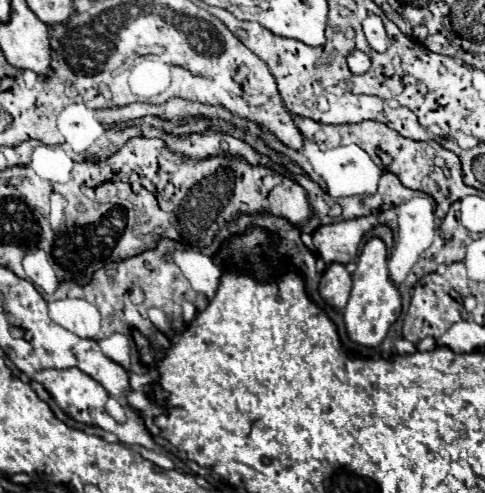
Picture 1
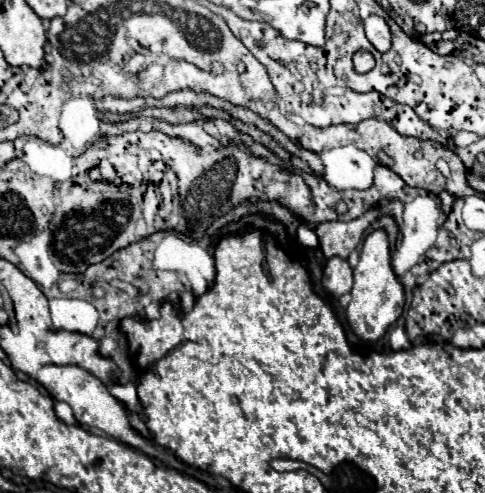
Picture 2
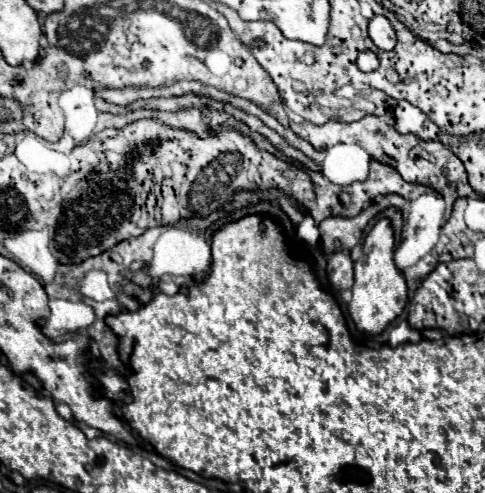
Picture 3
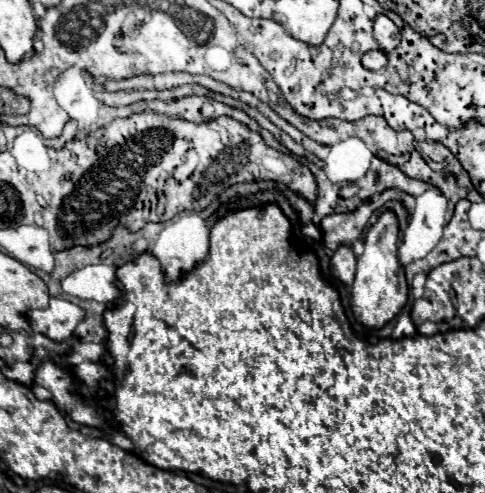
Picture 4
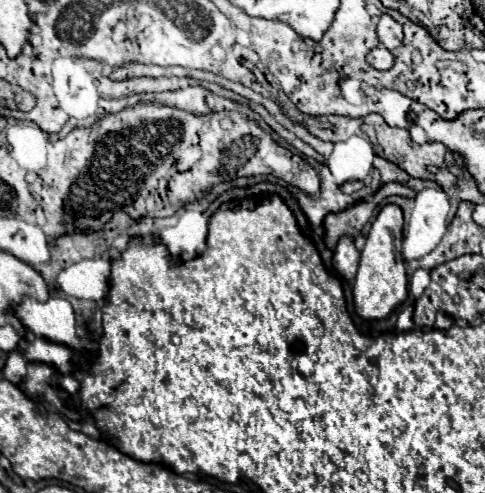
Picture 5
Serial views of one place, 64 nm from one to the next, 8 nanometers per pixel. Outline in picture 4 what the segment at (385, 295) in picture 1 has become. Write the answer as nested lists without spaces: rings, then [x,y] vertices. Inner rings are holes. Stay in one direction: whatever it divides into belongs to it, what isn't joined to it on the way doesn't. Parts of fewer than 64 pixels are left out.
[[[384,212],[364,238],[364,254],[356,264],[356,280],[352,284],[354,318],[368,328],[382,328],[408,302],[408,282],[398,262],[398,220],[394,212]]]

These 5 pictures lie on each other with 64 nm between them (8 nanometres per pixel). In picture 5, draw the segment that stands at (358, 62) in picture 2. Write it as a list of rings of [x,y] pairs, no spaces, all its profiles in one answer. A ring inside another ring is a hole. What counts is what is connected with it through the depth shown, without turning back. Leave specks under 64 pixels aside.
[[[378,46],[378,48],[370,50],[368,56],[366,56],[366,62],[372,68],[376,68],[376,70],[388,70],[388,68],[392,68],[392,60],[394,60],[392,52],[386,50],[384,46]]]

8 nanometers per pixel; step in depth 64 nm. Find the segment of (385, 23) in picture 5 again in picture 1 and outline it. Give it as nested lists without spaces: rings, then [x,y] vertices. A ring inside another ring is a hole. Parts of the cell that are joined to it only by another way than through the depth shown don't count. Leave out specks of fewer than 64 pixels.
[[[368,14],[362,20],[362,28],[364,28],[364,36],[366,36],[370,48],[376,50],[376,52],[386,52],[386,48],[388,48],[388,36],[386,36],[382,20],[376,14]]]

